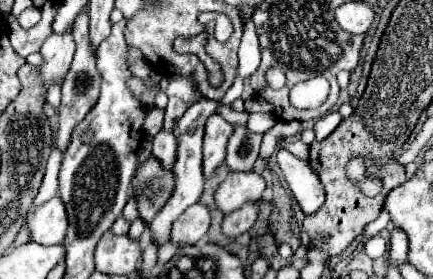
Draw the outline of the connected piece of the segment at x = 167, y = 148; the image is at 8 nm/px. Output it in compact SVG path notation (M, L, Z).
M161 129L155 137L153 137L153 155L165 163L165 169L173 169L173 161L175 161L175 137L171 131Z

